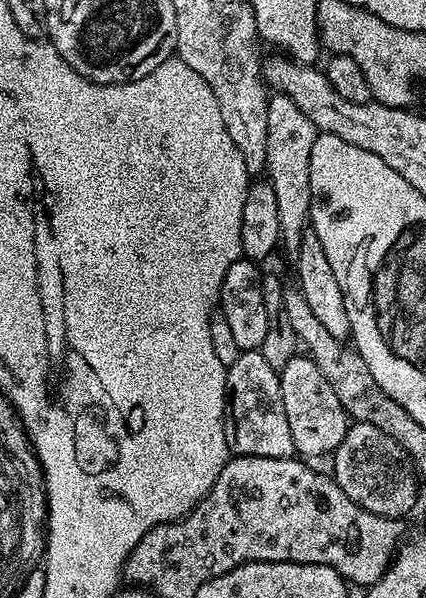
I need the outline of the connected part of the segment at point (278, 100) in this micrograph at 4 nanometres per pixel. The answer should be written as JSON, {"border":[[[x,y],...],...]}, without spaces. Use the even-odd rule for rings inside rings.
{"border":[[[279,94],[268,97],[266,133],[266,179],[274,186],[274,198],[278,198],[278,226],[282,248],[295,258],[302,246],[302,238],[310,221],[310,150],[318,135],[315,126],[290,102]]]}

